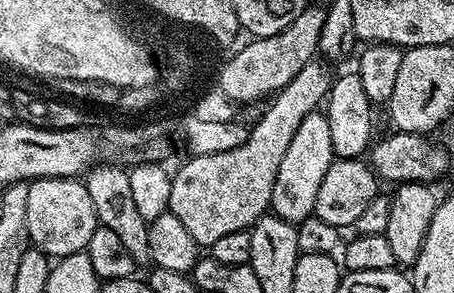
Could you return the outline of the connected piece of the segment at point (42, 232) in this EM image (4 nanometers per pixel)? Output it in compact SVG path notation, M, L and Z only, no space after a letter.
M48 177L30 183L28 237L31 244L47 257L60 260L69 254L85 251L88 241L92 241L92 233L96 233L99 225L96 205L92 205L92 197L88 197L88 189L81 178Z

